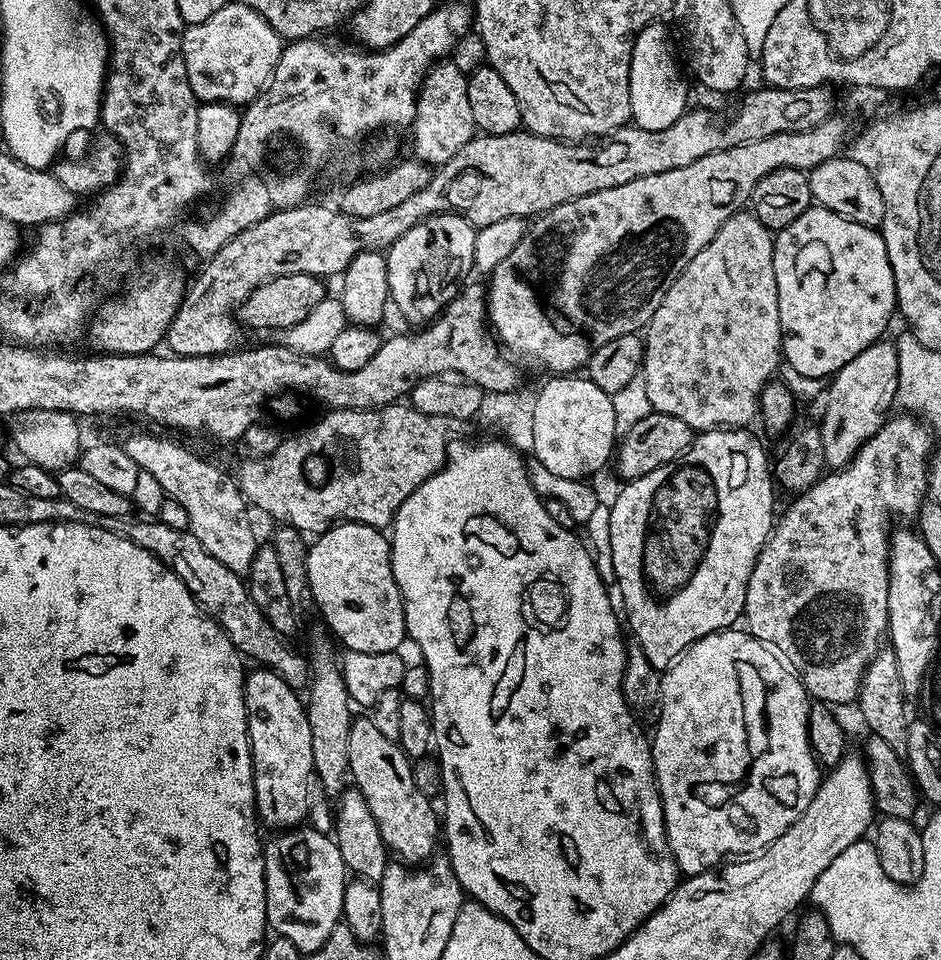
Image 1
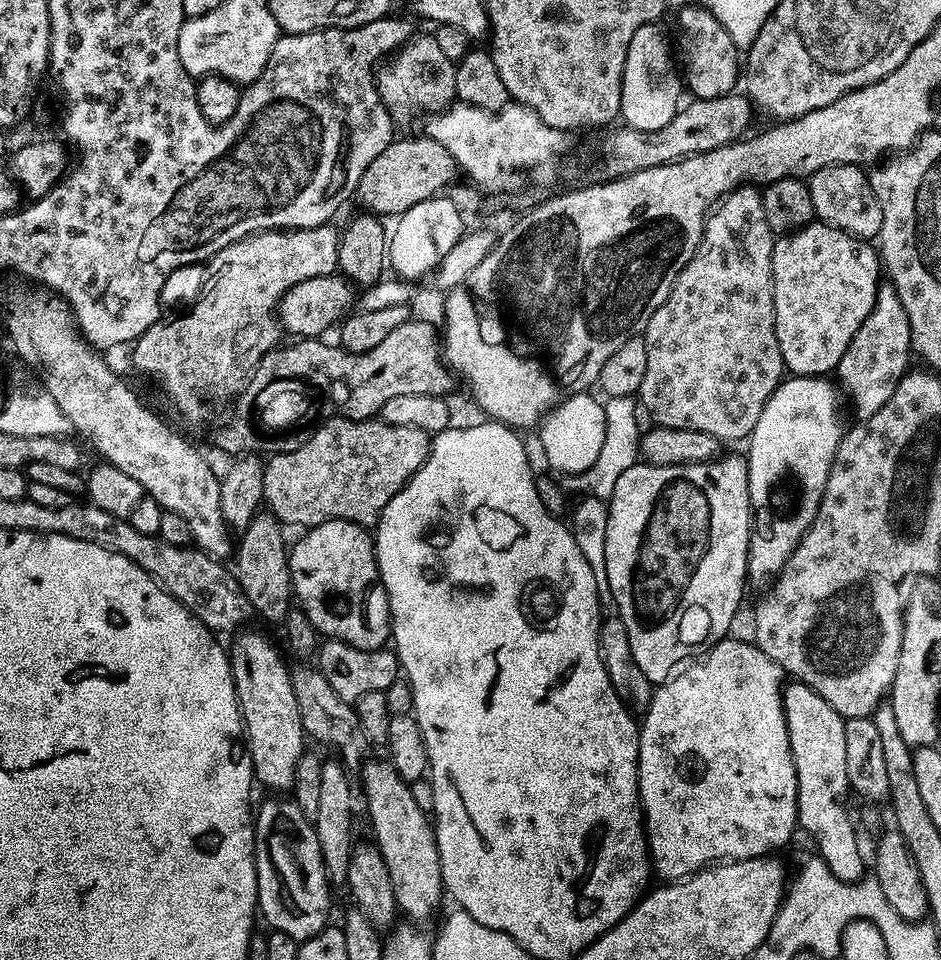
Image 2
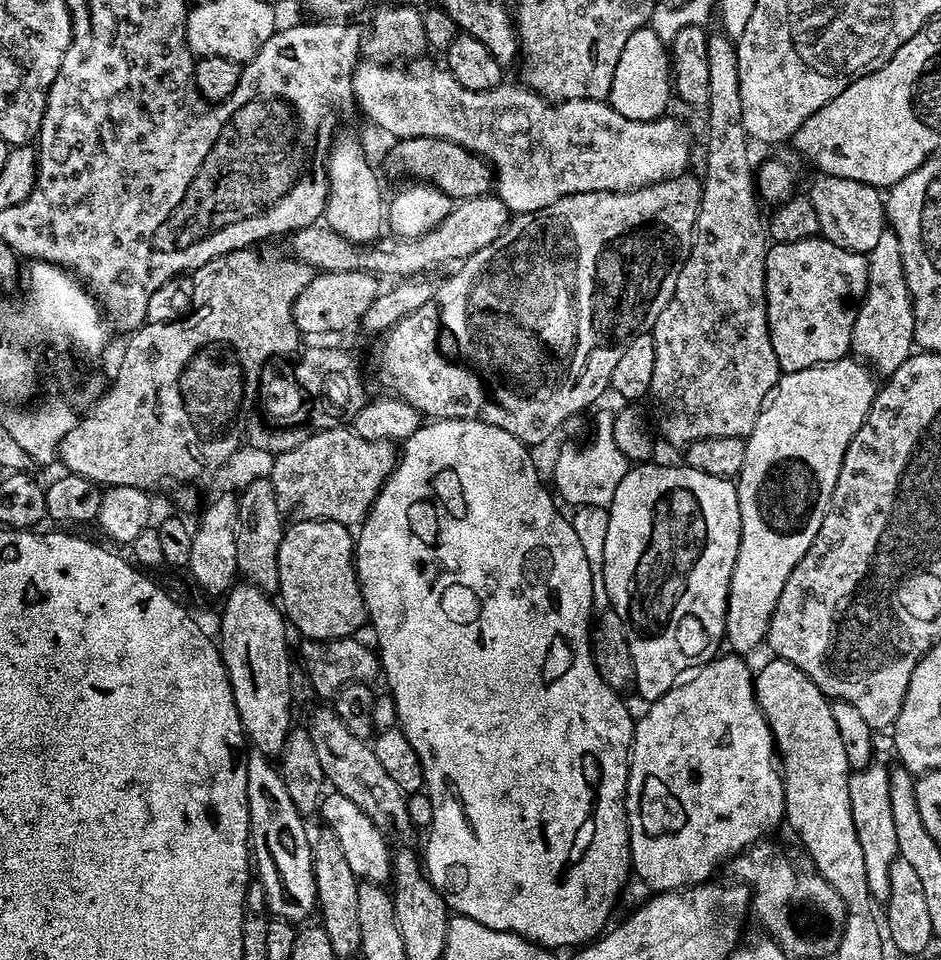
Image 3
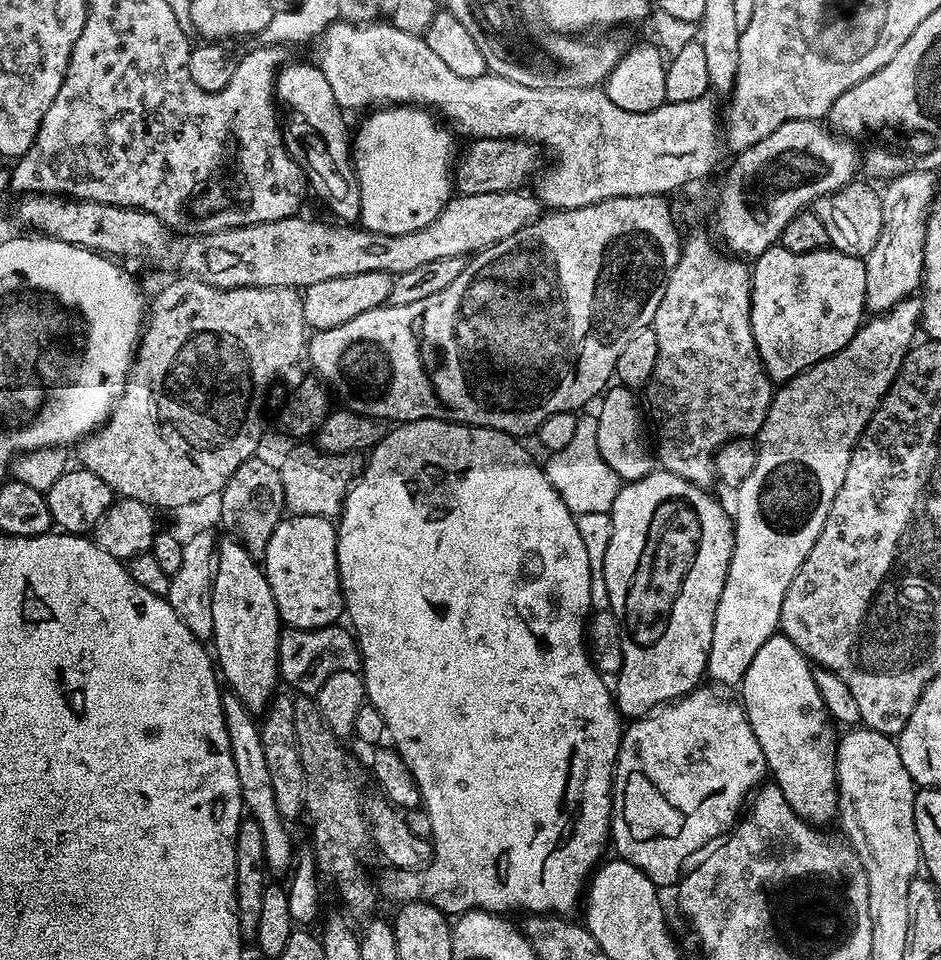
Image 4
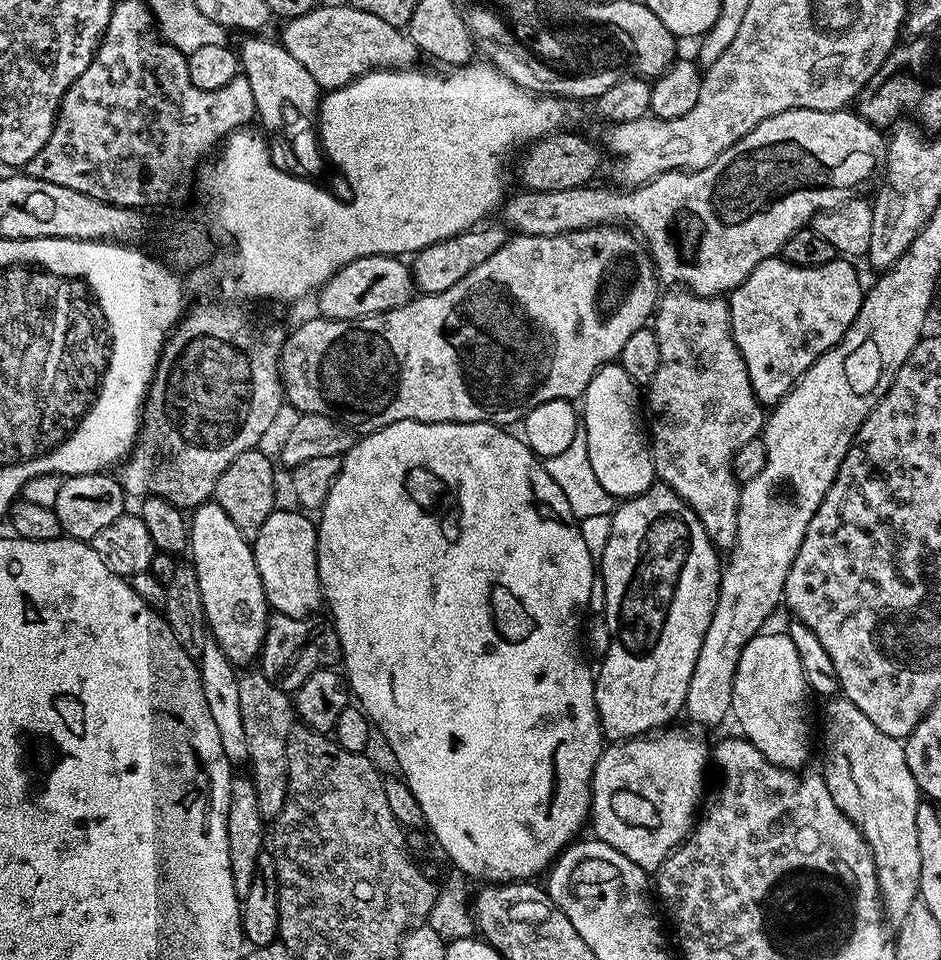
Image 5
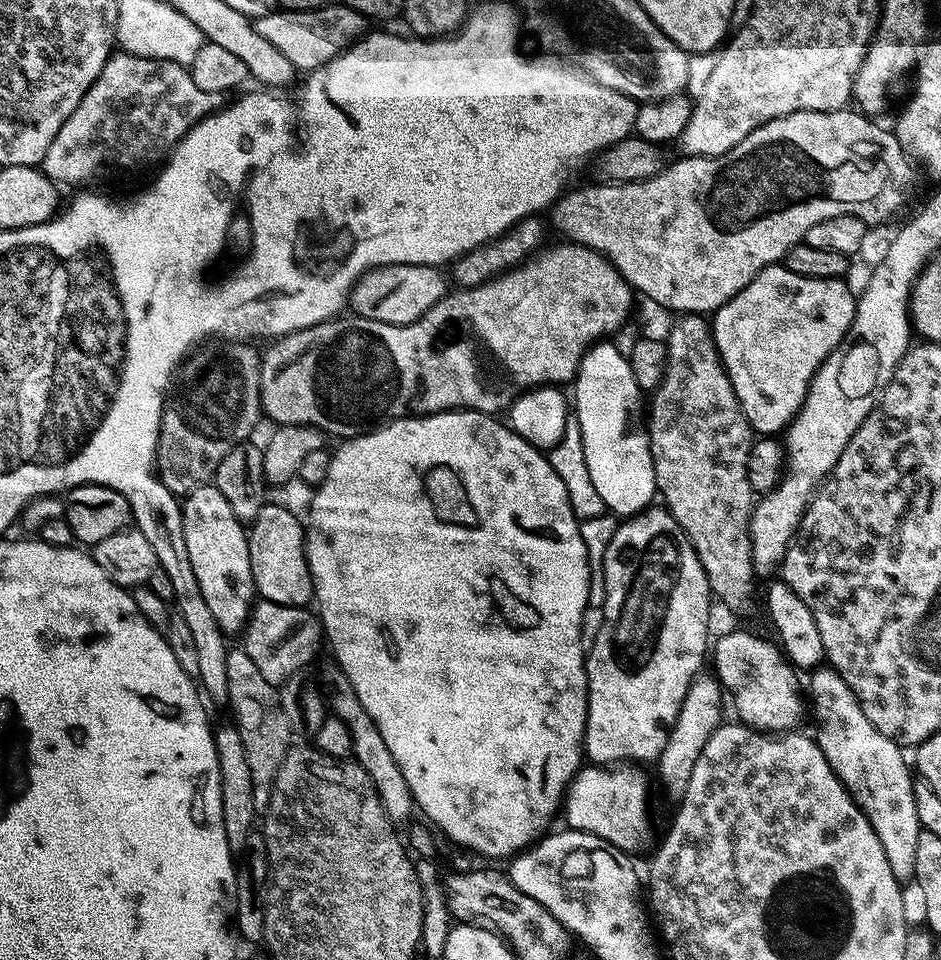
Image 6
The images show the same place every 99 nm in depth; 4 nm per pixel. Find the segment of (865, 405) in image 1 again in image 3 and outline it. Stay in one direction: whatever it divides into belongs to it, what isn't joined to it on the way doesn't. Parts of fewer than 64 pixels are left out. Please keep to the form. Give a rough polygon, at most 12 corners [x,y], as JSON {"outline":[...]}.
{"outline":[[885,230],[850,352],[887,378],[912,356],[902,246]]}

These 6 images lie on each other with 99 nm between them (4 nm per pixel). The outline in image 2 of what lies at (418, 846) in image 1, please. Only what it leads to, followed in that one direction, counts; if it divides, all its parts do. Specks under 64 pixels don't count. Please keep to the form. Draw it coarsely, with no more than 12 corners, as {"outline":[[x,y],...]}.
{"outline":[[391,760],[359,769],[396,907],[424,922],[446,893],[436,830]]}

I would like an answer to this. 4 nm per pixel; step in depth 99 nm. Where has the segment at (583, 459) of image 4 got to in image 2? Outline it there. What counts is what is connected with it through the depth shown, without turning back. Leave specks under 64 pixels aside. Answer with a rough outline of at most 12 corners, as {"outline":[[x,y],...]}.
{"outline":[[603,401],[605,441],[588,470],[563,477],[568,492],[609,501],[641,459],[638,404]]}

